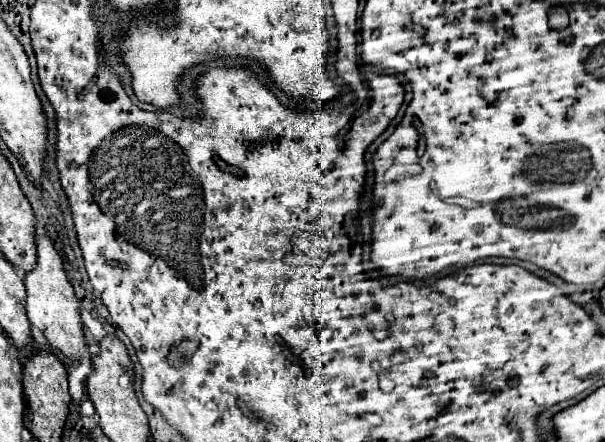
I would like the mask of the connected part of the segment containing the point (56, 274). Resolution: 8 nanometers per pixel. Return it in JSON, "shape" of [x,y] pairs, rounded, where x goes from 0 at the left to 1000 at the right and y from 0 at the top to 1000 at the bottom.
{"shape":[[[60,527],[60,559],[63,559],[63,590],[60,604],[40,618],[40,645],[43,645],[43,704],[46,722],[56,740],[63,740],[79,776],[102,794],[116,812],[132,812],[142,799],[142,771],[136,758],[136,717],[132,717],[132,681],[122,667],[122,654],[116,636],[109,631],[102,581],[86,559],[86,545],[79,532]]]}

